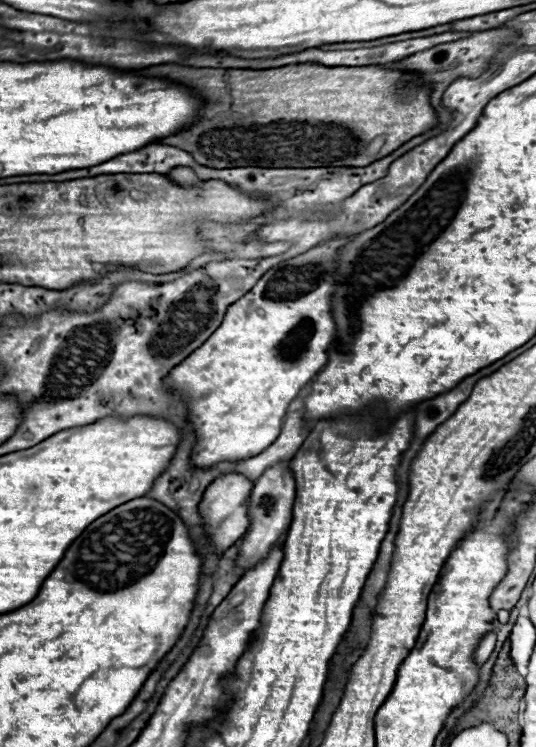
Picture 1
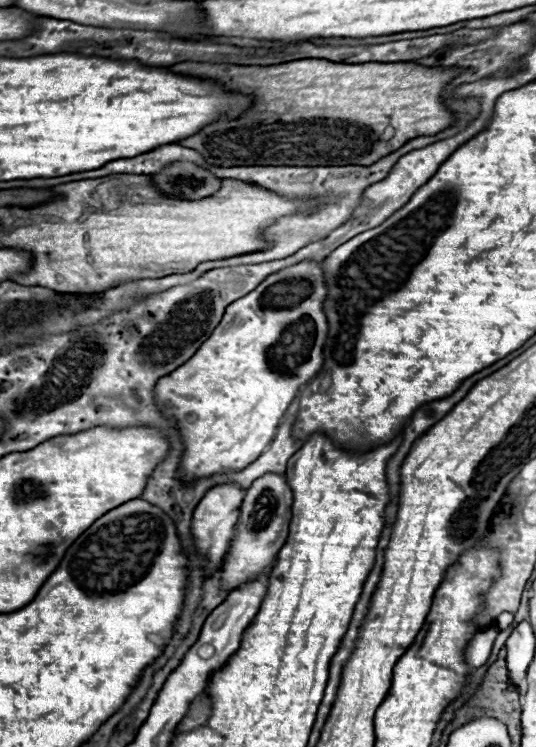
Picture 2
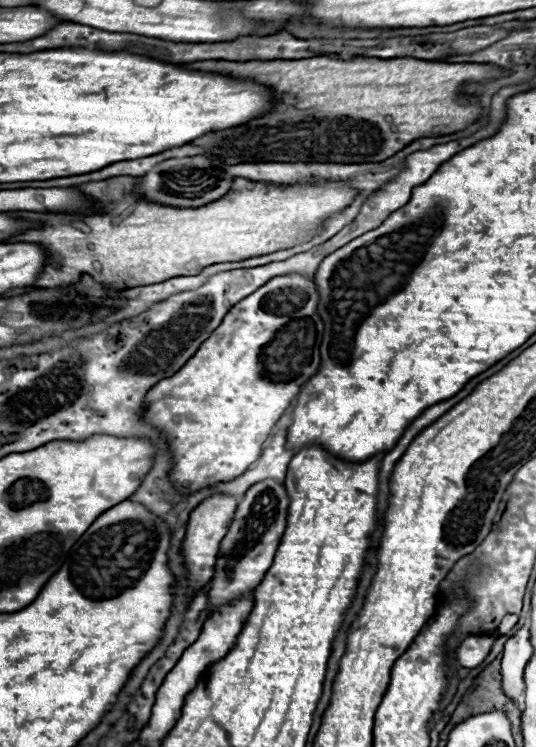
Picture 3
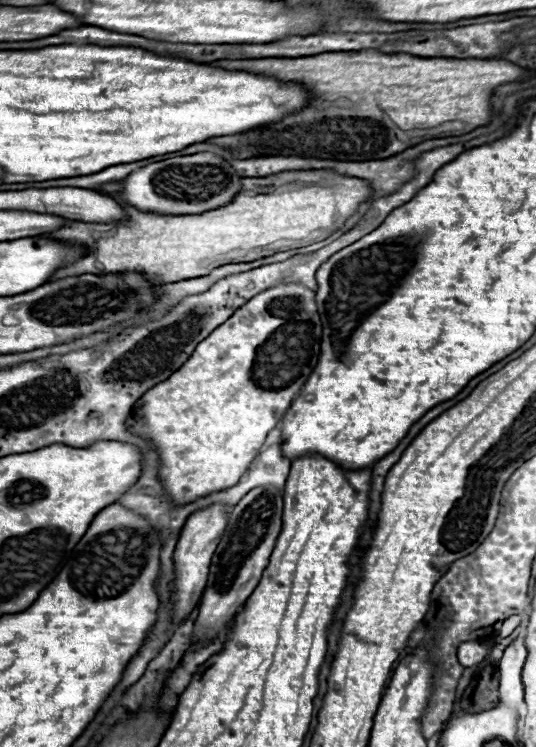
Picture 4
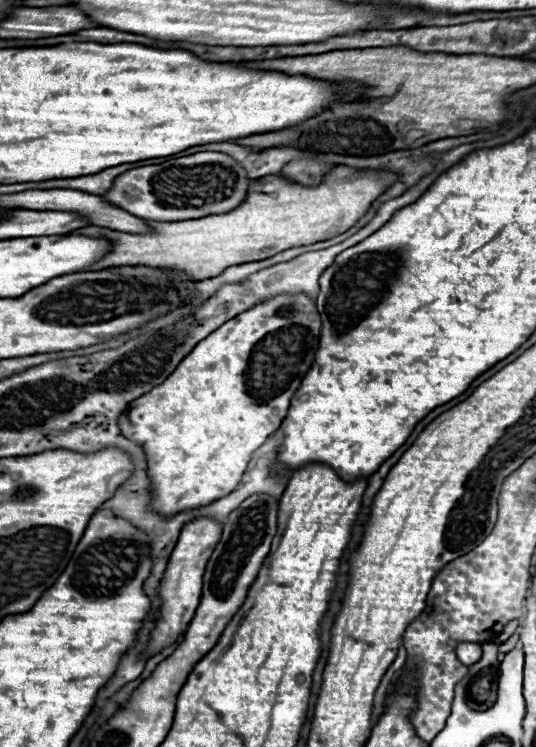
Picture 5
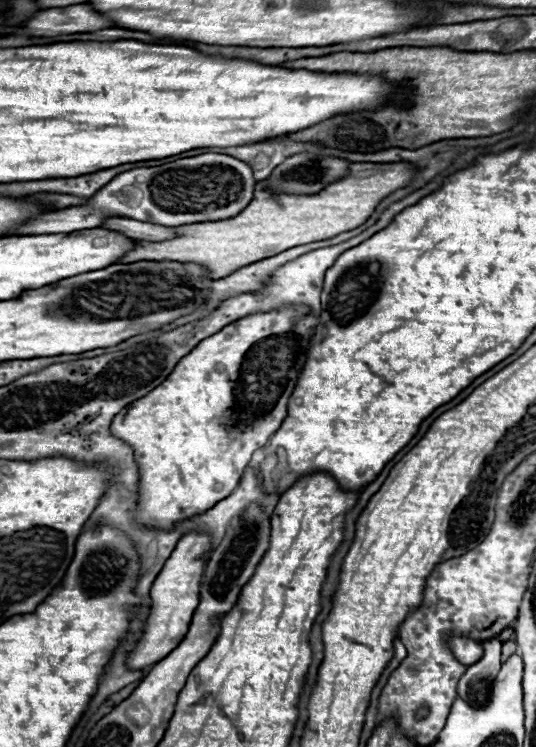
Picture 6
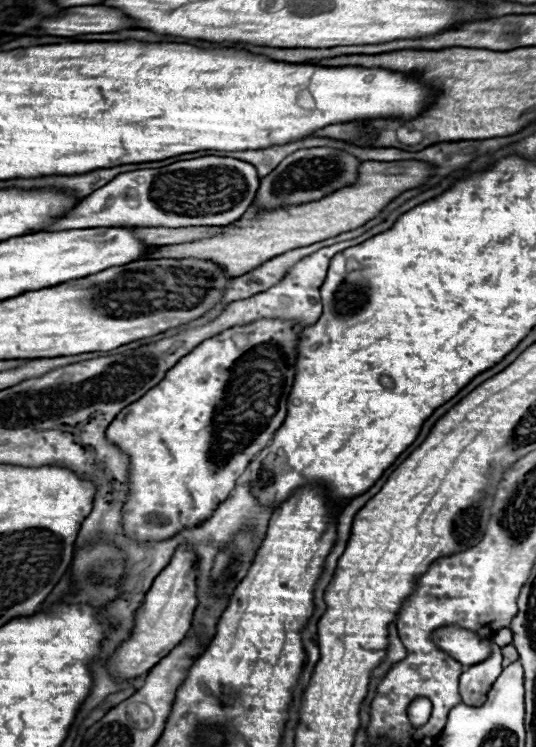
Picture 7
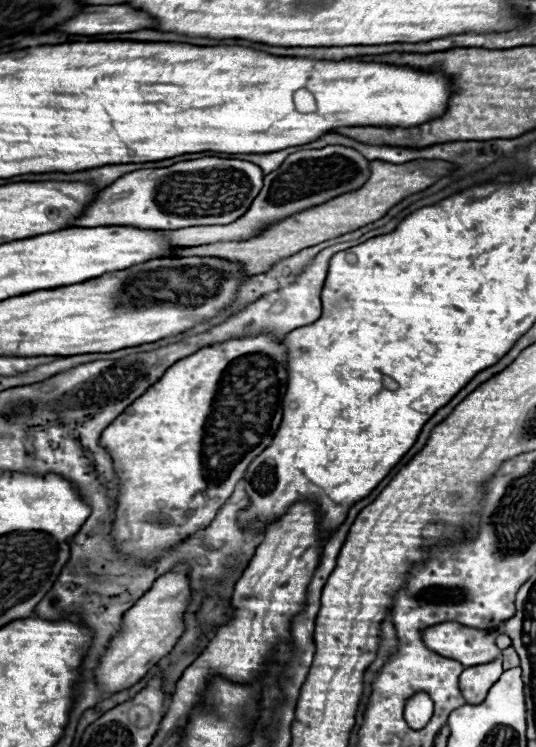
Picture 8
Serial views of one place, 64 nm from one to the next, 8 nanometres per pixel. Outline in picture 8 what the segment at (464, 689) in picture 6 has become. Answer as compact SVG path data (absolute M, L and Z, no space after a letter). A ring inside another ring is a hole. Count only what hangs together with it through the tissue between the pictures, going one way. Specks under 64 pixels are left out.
M496 658L488 664L478 664L478 666L466 668L460 674L460 690L462 690L466 704L480 704L502 672L504 672L502 658Z

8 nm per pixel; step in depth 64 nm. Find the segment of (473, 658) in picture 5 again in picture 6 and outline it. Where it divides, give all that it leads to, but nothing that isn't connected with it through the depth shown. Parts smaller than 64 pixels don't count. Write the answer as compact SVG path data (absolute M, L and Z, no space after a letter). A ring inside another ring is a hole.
M452 636L450 640L450 650L454 652L454 656L458 658L458 662L462 662L464 666L472 666L476 664L482 654L484 654L484 648L480 642L474 642L474 640L468 640L464 636Z

